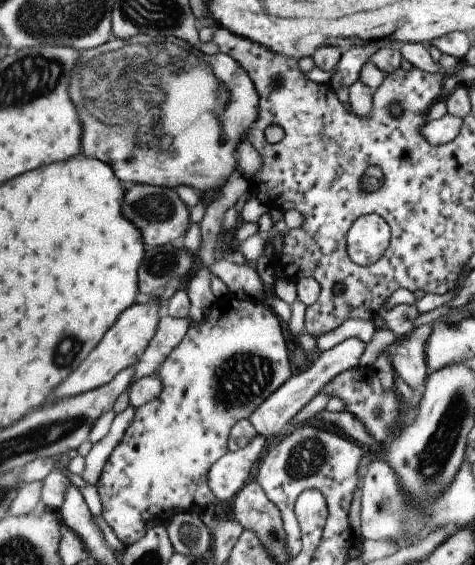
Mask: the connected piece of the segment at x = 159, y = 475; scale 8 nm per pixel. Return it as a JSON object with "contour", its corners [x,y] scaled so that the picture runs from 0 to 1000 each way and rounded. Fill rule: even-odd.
{"contour":[[[472,520],[472,527],[459,527],[446,535],[442,542],[442,552],[434,556],[434,563],[425,566],[425,573],[417,577],[404,577],[396,581],[396,588],[387,591],[387,598],[379,602],[379,609],[349,630],[349,637],[341,641],[341,648],[328,655],[328,665],[341,673],[341,690],[337,690],[337,701],[324,708],[324,712],[312,712],[295,722],[282,722],[282,740],[265,761],[265,768],[257,772],[253,786],[236,796],[236,807],[227,811],[223,818],[223,828],[219,828],[219,839],[211,842],[211,853],[206,853],[206,867],[211,867],[211,878],[215,878],[215,888],[219,888],[219,917],[223,917],[223,927],[236,935],[236,942],[244,945],[244,952],[261,963],[261,966],[278,966],[282,959],[299,956],[303,945],[307,945],[307,927],[316,920],[324,920],[324,913],[333,906],[429,906],[434,896],[446,896],[451,910],[459,913],[467,906],[467,899],[476,896],[472,888],[463,888],[446,867],[438,864],[438,832],[442,825],[451,825],[451,818],[459,811],[467,811],[472,804],[480,804],[476,796],[476,779],[480,779],[480,765],[484,758],[493,758],[493,747],[501,747],[505,740],[526,740],[526,733],[577,694],[585,690],[585,683],[594,683],[606,669],[611,669],[615,655],[611,655],[611,637],[606,637],[606,619],[602,619],[602,605],[594,598],[594,581],[589,581],[589,570],[581,563],[581,556],[552,535],[543,531],[526,531],[526,527],[501,527],[497,520]]]}

